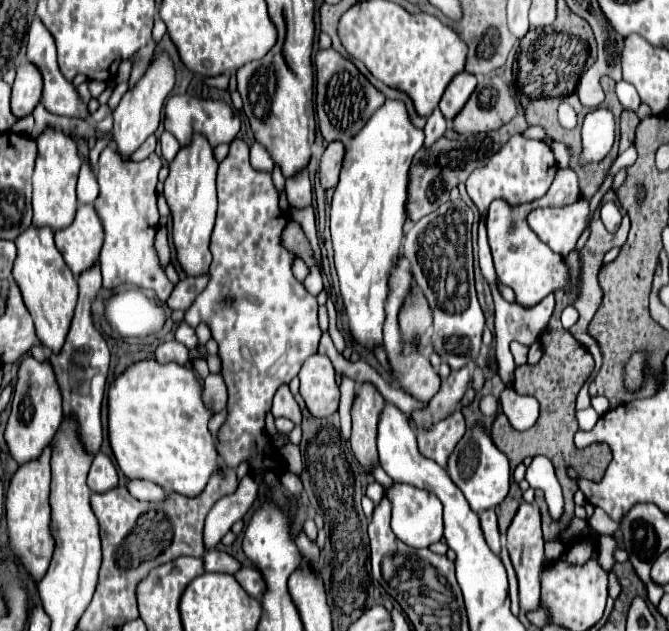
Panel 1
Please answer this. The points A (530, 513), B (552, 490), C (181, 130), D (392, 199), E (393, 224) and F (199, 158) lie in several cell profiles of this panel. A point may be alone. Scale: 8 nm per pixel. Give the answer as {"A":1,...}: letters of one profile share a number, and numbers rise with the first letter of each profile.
{"A":1,"B":2,"C":3,"D":4,"E":4,"F":5}

